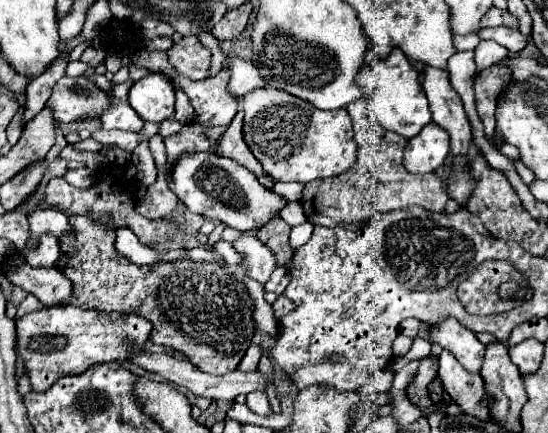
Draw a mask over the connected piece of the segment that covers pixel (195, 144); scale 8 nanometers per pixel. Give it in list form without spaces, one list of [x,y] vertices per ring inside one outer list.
[[[198,123],[184,125],[178,135],[164,139],[168,149],[168,165],[172,167],[172,163],[182,153],[190,153],[190,151],[216,153],[218,137],[222,137],[222,133],[224,133],[224,127],[200,127]]]

